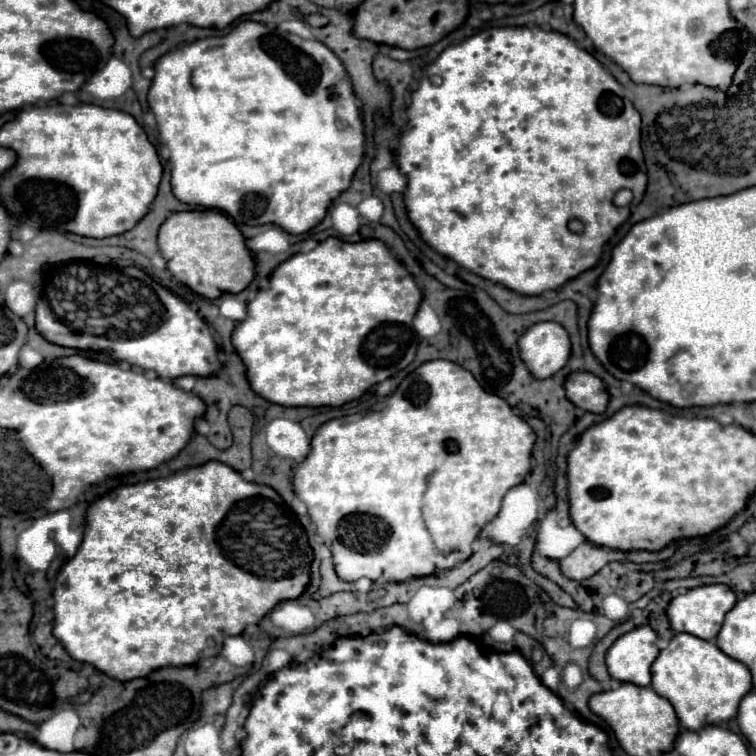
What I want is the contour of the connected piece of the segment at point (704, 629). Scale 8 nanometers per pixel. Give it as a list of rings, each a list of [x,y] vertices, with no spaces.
[[[708,584],[688,590],[686,594],[674,596],[670,604],[666,606],[666,616],[670,620],[670,626],[674,632],[688,632],[692,636],[698,636],[702,640],[714,640],[720,632],[720,626],[724,622],[726,612],[736,604],[738,596],[724,584]]]

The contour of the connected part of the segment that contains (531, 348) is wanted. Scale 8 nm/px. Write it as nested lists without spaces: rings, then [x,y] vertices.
[[[538,322],[518,338],[518,350],[534,378],[550,378],[568,362],[570,338],[558,322]]]

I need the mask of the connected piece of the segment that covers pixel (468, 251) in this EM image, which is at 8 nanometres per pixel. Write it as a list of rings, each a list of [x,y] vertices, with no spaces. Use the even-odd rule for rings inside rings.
[[[538,26],[494,27],[482,30],[456,46],[448,46],[434,62],[430,62],[422,70],[422,76],[418,78],[418,88],[412,92],[412,102],[406,108],[406,112],[408,112],[408,124],[400,134],[400,144],[394,150],[394,154],[400,172],[408,180],[404,192],[404,204],[410,222],[416,226],[424,242],[438,254],[454,260],[458,266],[486,280],[500,282],[520,294],[536,296],[546,290],[556,290],[564,282],[576,278],[580,272],[592,268],[602,256],[602,246],[610,240],[616,228],[630,214],[628,208],[612,206],[614,194],[620,188],[628,188],[632,190],[636,200],[644,196],[646,168],[644,168],[644,154],[640,148],[640,114],[628,100],[624,86],[618,84],[616,78],[608,74],[592,54],[578,48],[572,38],[560,32],[542,30]],[[430,74],[438,74],[442,78],[442,84],[440,86],[430,84],[428,80]],[[572,218],[584,222],[582,234],[574,234],[568,230],[568,222]]]

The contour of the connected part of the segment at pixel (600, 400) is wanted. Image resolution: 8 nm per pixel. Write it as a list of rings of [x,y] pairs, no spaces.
[[[570,372],[564,382],[566,398],[586,412],[600,414],[608,404],[608,390],[604,382],[590,372]]]

